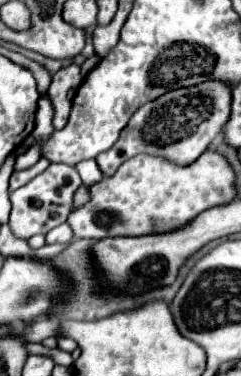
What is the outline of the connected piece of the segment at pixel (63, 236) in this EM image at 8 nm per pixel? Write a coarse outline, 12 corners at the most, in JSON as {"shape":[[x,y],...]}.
{"shape":[[69,224],[47,234],[47,244],[67,244],[73,240]]}

